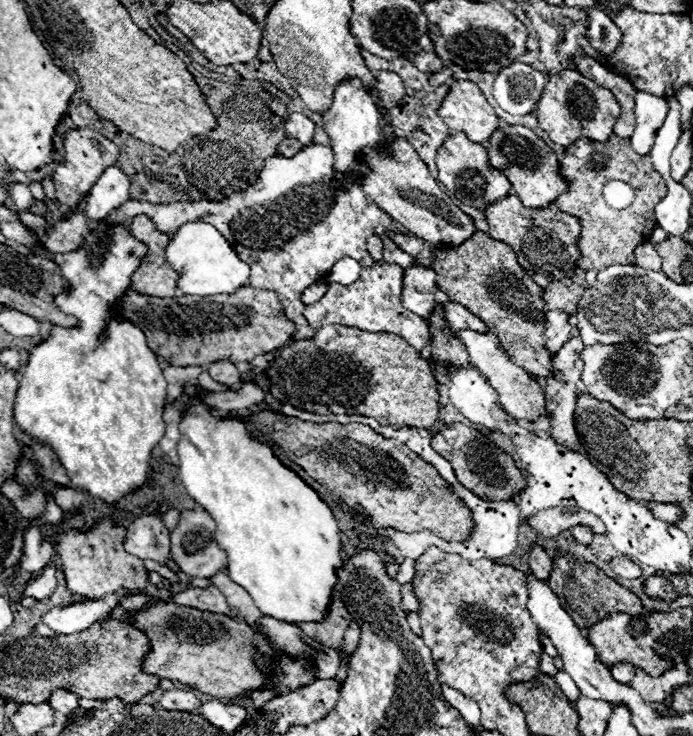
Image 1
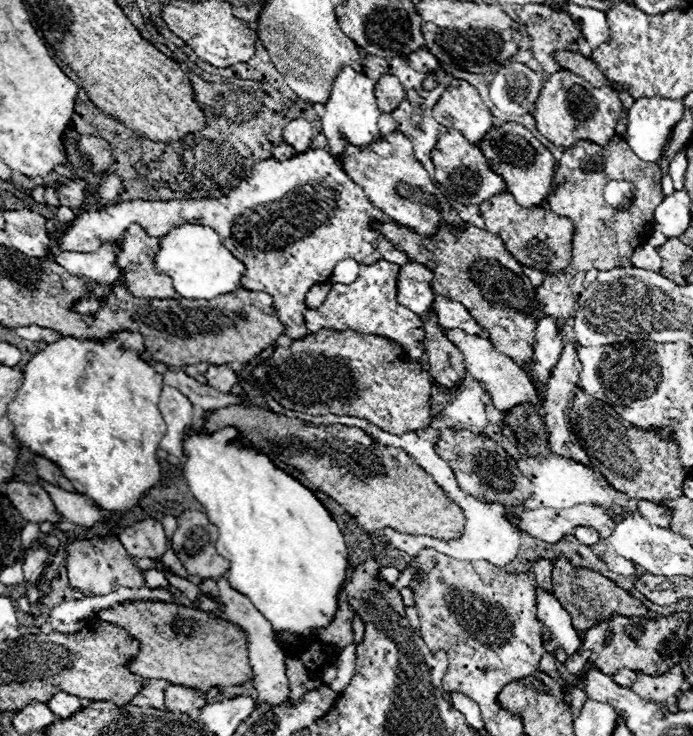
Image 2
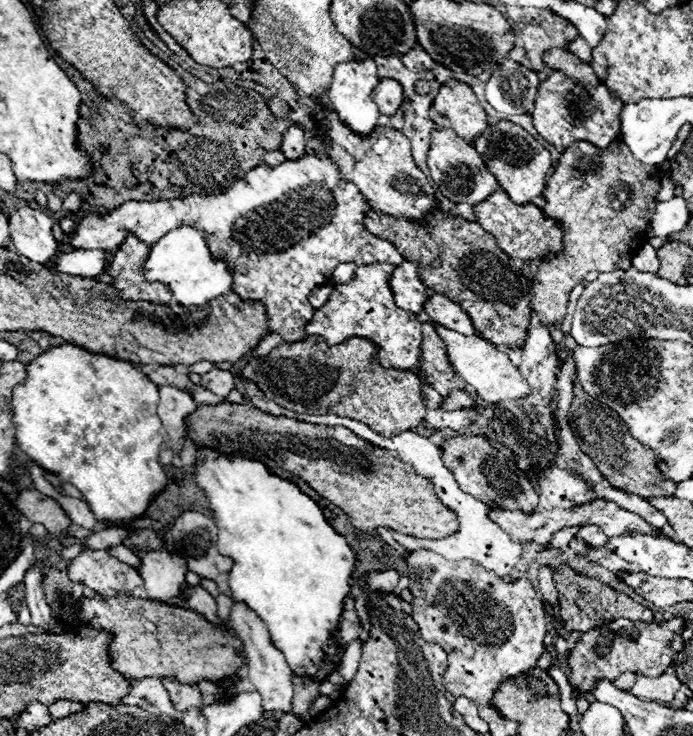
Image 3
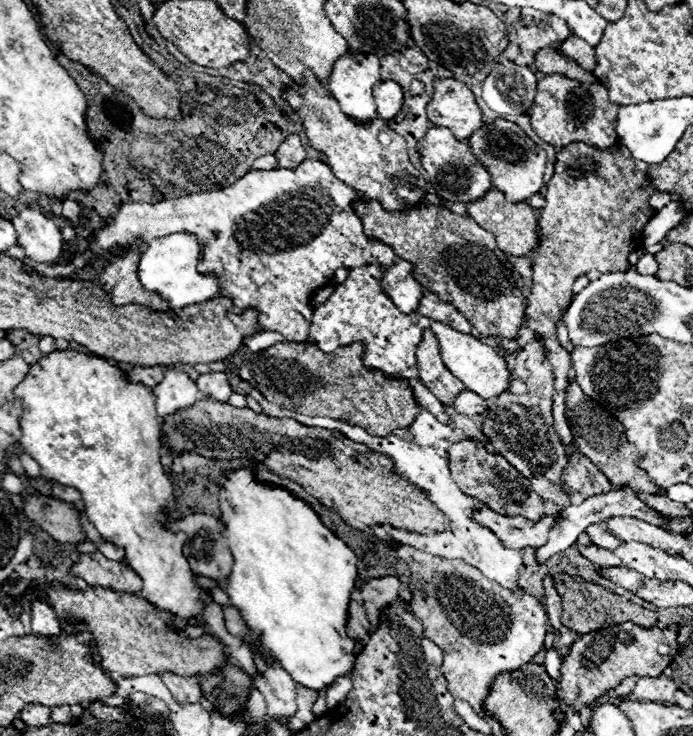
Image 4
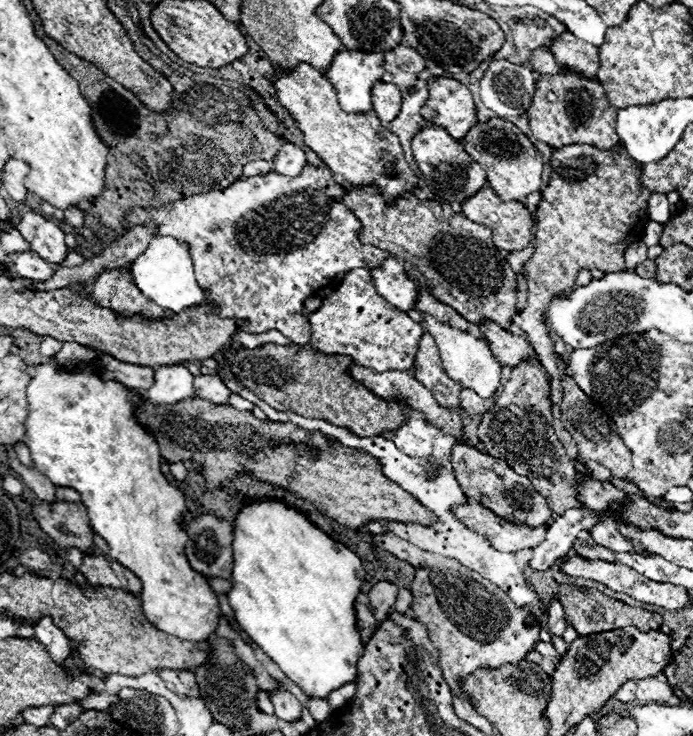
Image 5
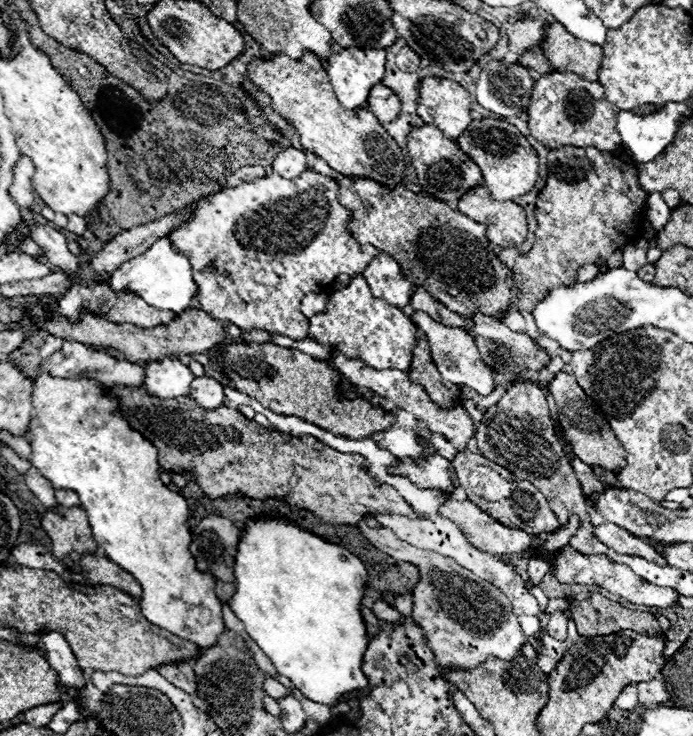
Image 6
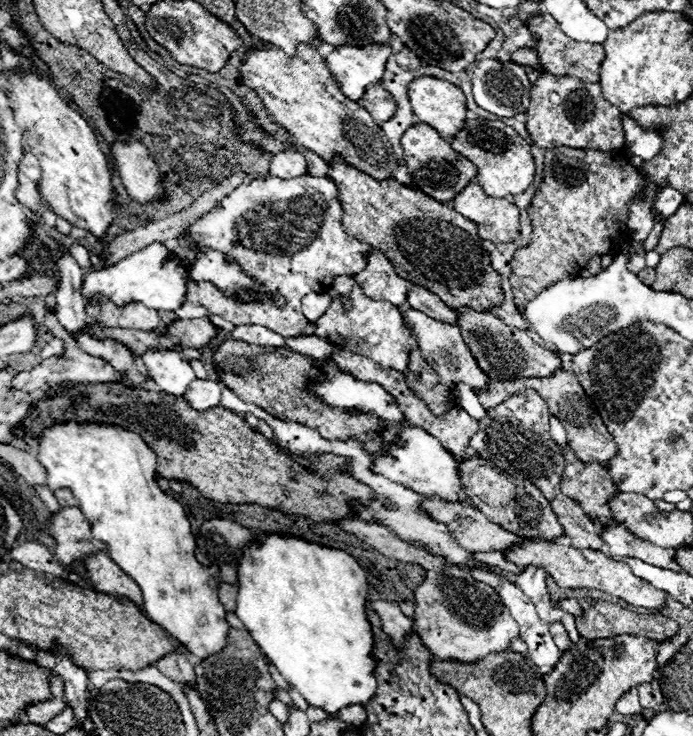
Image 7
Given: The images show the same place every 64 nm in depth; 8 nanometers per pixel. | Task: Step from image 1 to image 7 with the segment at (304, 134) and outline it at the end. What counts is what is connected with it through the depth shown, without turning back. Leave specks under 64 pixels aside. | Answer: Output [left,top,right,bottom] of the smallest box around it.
[270,150,306,178]

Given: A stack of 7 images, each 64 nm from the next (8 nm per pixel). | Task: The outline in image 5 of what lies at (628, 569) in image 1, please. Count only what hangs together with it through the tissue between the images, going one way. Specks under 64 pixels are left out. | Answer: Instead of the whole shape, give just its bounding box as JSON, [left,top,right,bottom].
[572,530,616,564]

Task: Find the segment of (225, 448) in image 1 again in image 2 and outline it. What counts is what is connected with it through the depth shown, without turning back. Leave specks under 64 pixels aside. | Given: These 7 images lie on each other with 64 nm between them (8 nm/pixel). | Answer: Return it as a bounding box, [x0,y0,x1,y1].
[182,426,348,656]

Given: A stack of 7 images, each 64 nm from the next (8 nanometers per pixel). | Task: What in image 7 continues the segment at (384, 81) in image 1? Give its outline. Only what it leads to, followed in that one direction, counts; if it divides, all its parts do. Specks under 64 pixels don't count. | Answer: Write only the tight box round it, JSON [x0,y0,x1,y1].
[358,84,398,122]

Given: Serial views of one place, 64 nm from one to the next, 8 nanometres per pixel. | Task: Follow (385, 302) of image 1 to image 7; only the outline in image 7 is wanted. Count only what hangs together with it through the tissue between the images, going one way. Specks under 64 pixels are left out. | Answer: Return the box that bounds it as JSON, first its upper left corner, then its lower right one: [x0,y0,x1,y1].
[314,284,414,372]

